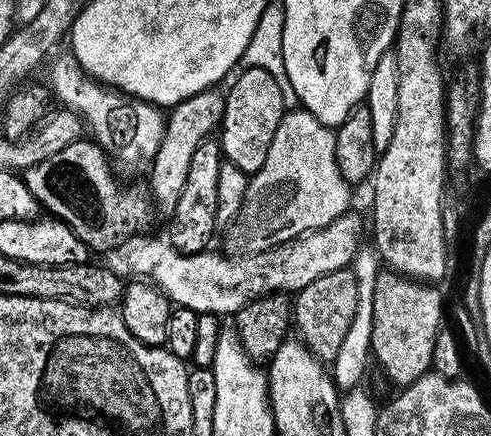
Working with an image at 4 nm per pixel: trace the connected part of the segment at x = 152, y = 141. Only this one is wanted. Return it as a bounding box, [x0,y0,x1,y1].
[48,52,166,171]

